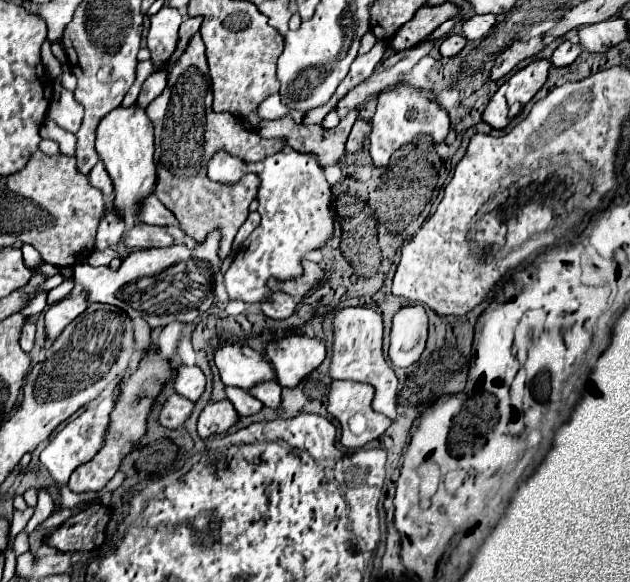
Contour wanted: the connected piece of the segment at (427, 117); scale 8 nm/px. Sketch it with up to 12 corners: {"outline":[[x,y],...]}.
{"outline":[[415,85],[377,95],[369,155],[387,167],[405,145],[451,131],[445,109]]}

